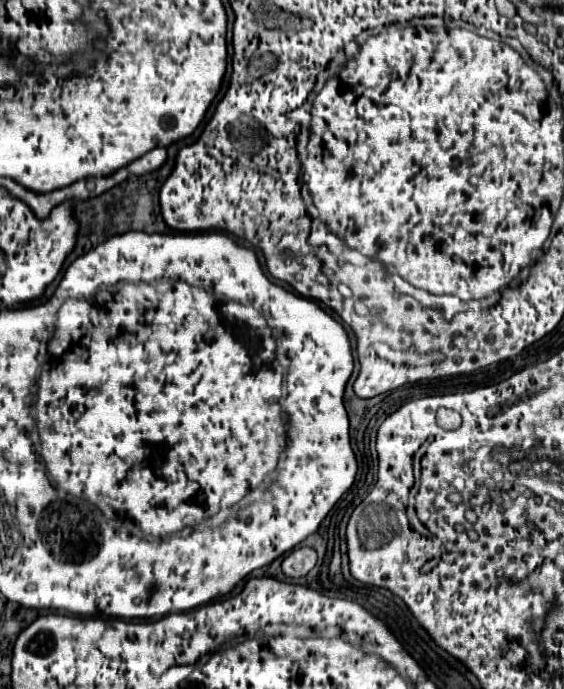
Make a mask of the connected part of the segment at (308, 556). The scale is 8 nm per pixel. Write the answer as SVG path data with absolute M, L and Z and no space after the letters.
M313 547L293 549L281 563L281 569L289 577L305 577L317 563L317 551Z

